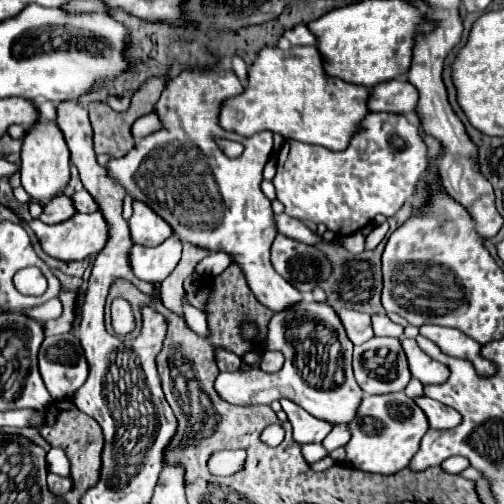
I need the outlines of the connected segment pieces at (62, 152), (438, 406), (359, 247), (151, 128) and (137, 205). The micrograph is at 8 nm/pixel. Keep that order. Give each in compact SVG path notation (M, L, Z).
M41 123L33 125L25 139L23 139L23 151L21 151L21 183L25 191L37 199L37 201L49 201L55 195L63 193L69 185L71 171L69 171L69 149L63 139L61 129L55 123Z
M419 397L417 405L427 413L431 429L453 429L463 421L461 413L457 413L455 409L443 405L443 403L437 403L435 399Z
M361 231L357 233L351 233L351 235L339 235L335 237L347 251L351 253L361 253L363 251L363 245L365 245L365 235Z
M153 111L153 113L147 113L147 115L139 117L133 123L133 137L139 141L139 139L143 139L143 137L147 137L147 135L159 131L159 129L161 129L161 121L159 121L157 113Z
M133 201L133 217L129 219L129 227L131 227L133 243L147 247L159 245L171 235L175 235L171 225L161 217L157 217L155 211L147 207L143 201Z

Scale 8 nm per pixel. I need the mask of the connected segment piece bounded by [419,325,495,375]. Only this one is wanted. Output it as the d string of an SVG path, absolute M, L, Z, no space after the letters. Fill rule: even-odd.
M423 325L419 333L431 339L445 354L466 358L473 363L477 373L491 375L495 367L480 355L481 345L455 328L437 327L437 325Z

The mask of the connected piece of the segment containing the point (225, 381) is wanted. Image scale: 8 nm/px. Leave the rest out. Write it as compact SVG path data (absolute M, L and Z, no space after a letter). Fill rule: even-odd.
M303 301L283 313L273 315L265 345L269 351L277 349L285 355L283 369L277 373L265 373L261 369L219 373L215 389L225 401L233 405L259 405L285 397L301 405L313 417L327 419L331 425L345 427L355 419L363 391L353 377L353 345L331 305Z

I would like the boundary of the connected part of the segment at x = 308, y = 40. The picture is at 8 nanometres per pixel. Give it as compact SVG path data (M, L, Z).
M295 25L293 29L285 31L285 37L291 45L317 45L317 37L307 29L307 25Z

